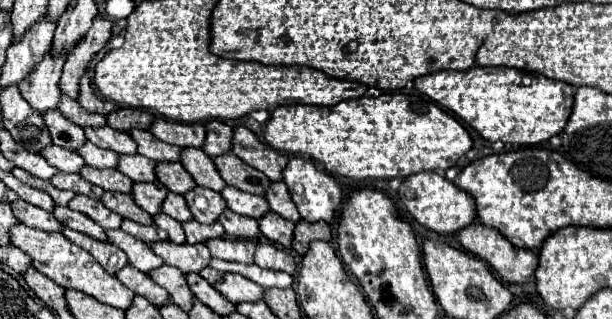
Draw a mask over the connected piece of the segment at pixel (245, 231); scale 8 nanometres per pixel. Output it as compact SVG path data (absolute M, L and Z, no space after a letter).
M226 209L218 223L224 225L226 233L236 237L236 239L256 239L260 235L260 227L258 227L258 221L252 219L252 217L244 217L244 215L236 215L234 211Z

